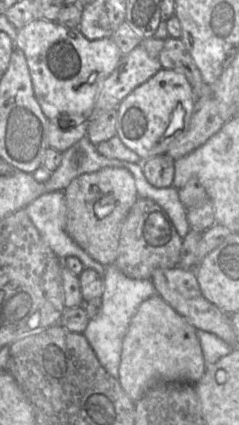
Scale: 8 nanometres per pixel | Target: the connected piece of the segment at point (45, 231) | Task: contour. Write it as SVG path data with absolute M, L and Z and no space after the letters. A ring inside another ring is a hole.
M64 191L42 194L24 209L42 240L60 259L77 257L85 268L94 269L104 278L106 267L87 254L66 231Z

